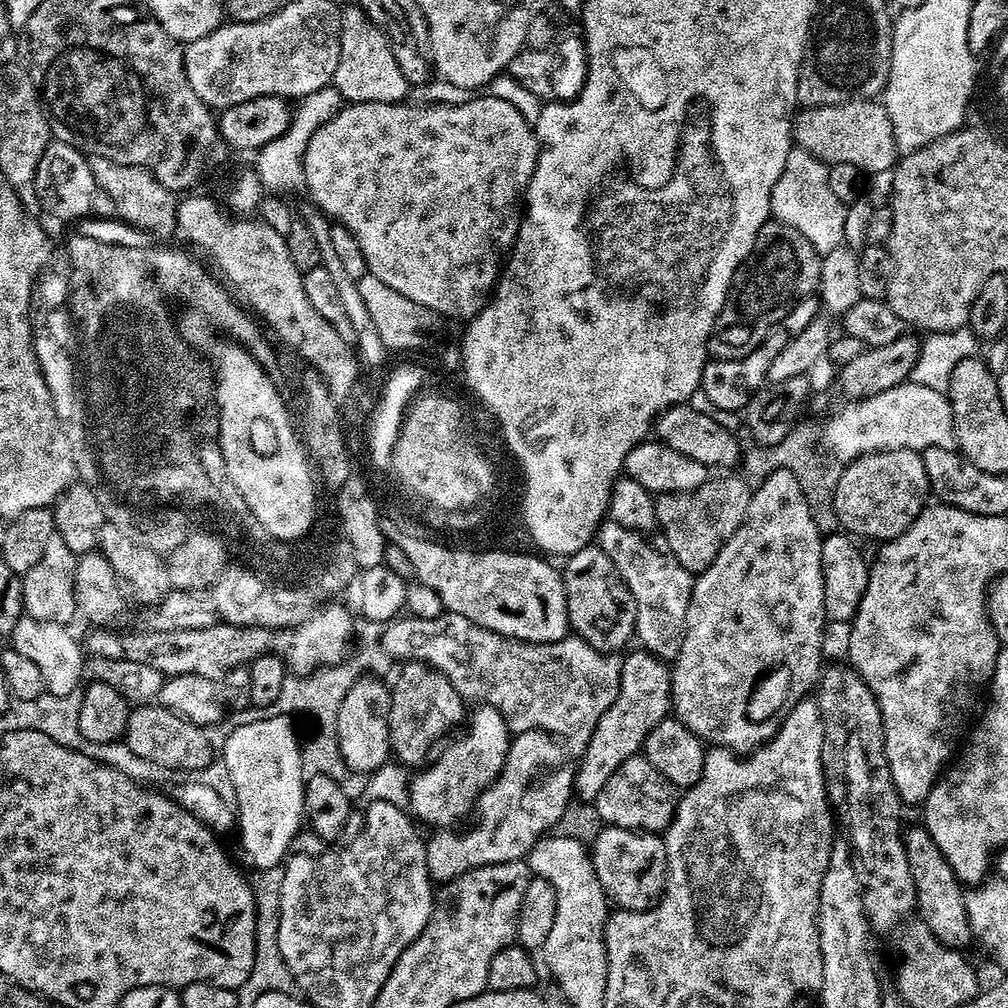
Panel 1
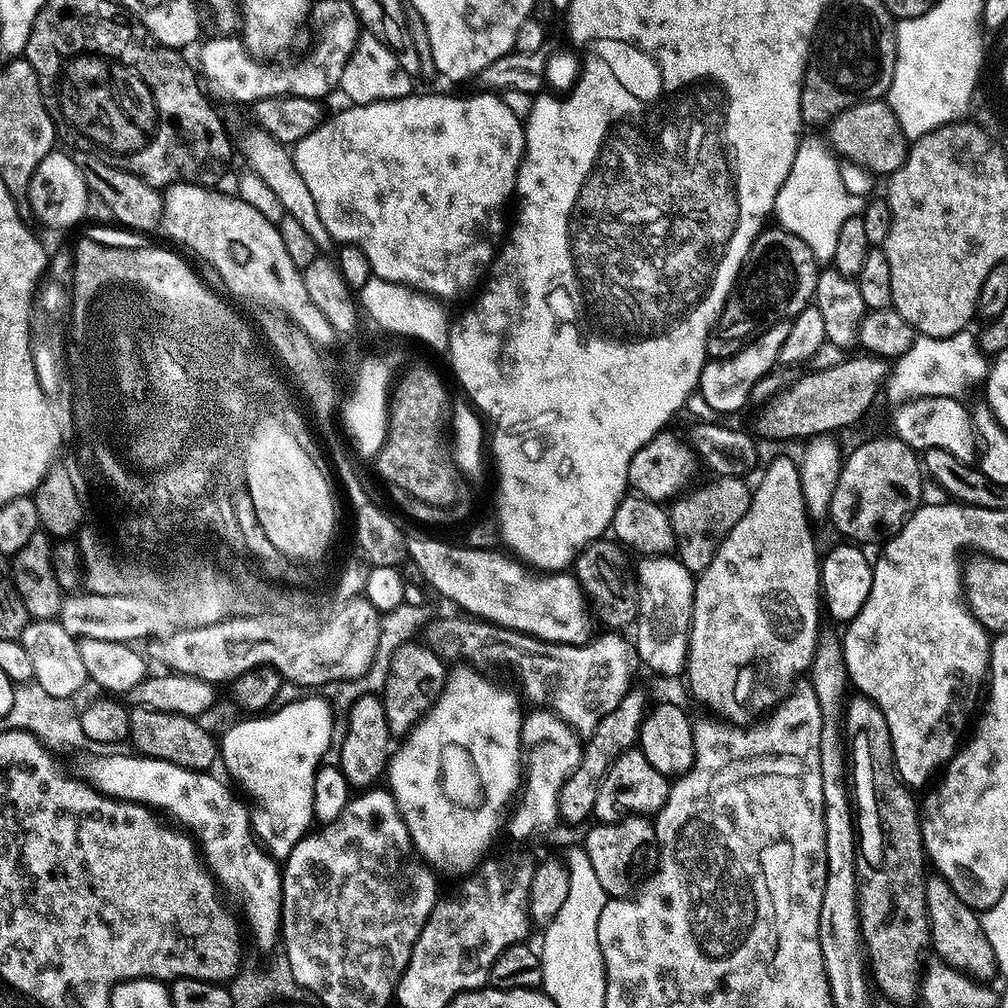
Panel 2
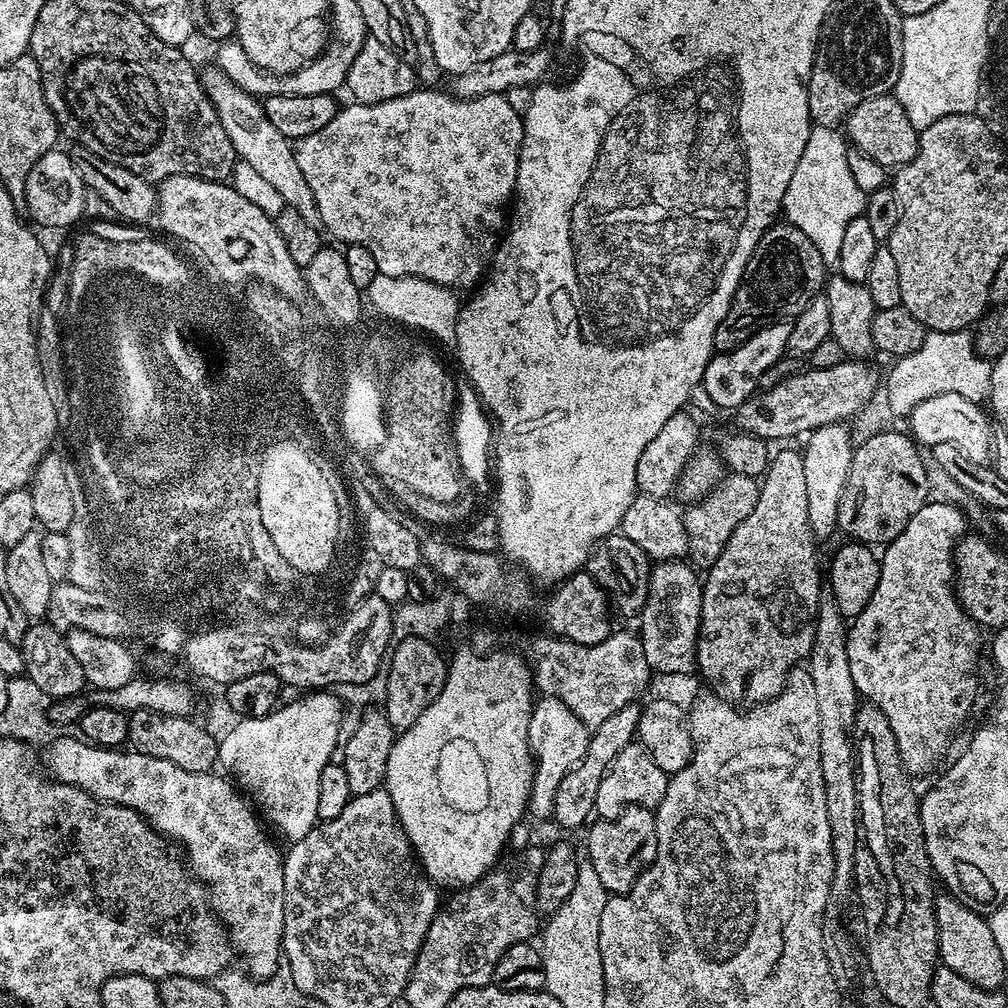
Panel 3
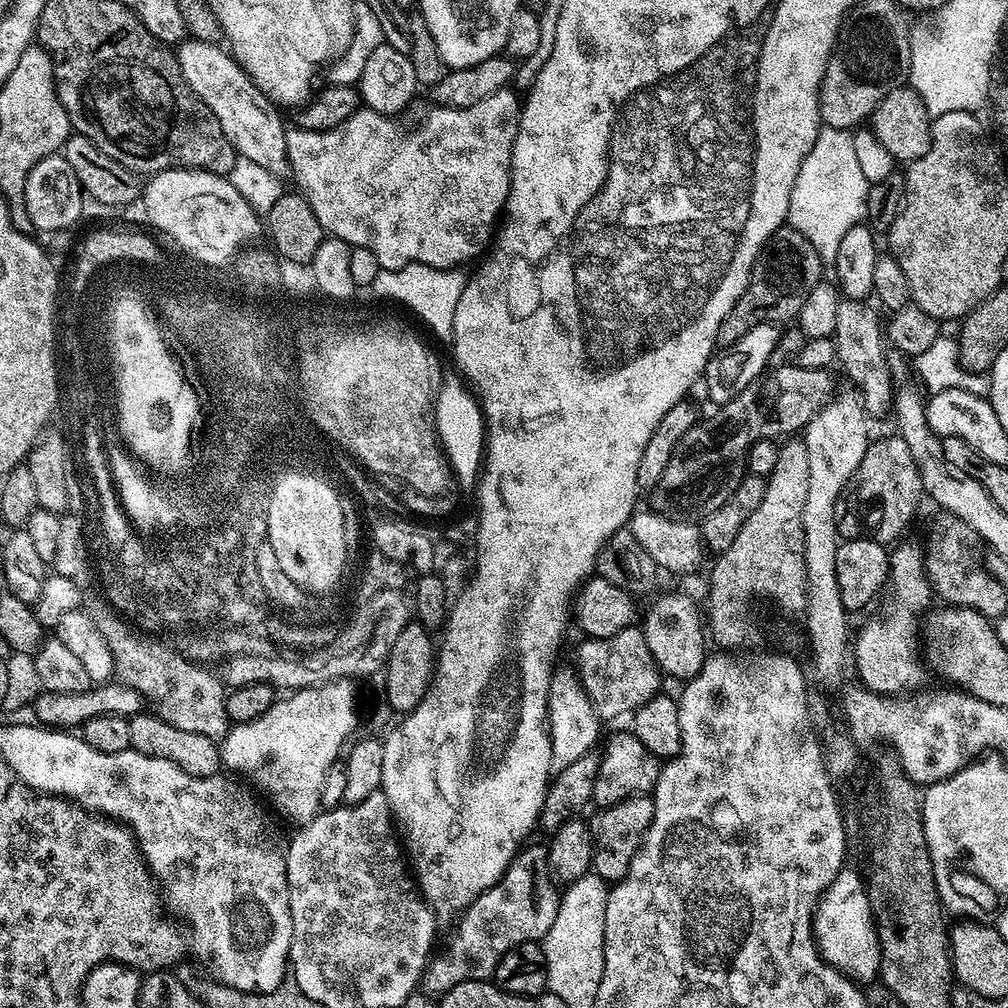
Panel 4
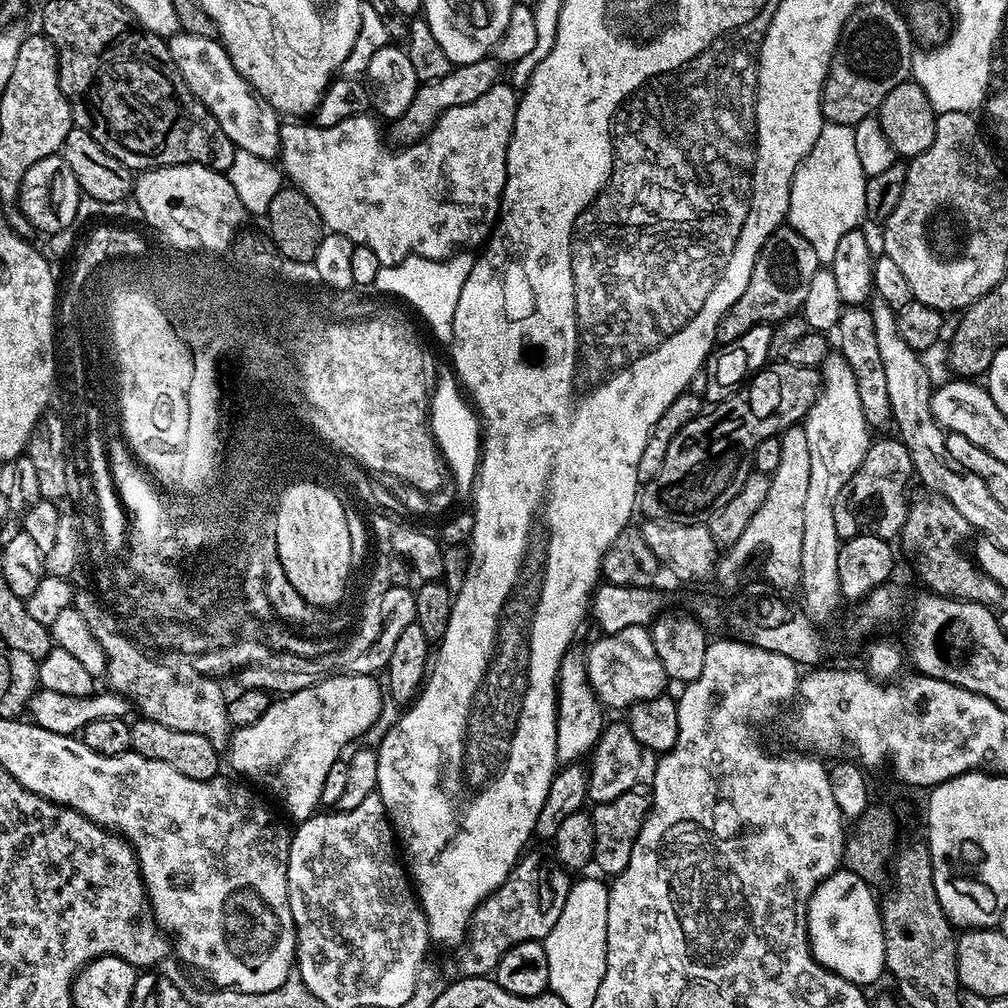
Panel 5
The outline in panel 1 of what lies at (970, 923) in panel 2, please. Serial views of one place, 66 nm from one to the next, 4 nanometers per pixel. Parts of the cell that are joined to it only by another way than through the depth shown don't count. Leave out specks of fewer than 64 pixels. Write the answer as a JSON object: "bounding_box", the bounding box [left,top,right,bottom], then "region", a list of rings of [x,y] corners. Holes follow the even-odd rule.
{"bounding_box":[904,826,973,950],"region":[[[917,826],[908,828],[904,834],[906,846],[906,860],[910,862],[910,874],[914,878],[914,890],[916,891],[916,912],[919,919],[948,948],[957,950],[967,949],[968,943],[973,943],[972,927],[968,921],[968,911],[964,901],[966,892],[960,883],[960,879],[954,874],[950,862],[938,850],[934,838],[930,838],[927,828]]]}

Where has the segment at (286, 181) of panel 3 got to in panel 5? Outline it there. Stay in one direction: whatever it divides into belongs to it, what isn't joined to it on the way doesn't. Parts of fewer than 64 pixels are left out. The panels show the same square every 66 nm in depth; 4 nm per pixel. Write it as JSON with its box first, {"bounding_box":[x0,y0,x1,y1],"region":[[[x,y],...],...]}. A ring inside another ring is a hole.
{"bounding_box":[167,32,280,161],"region":[[[175,32],[167,37],[170,58],[174,58],[174,66],[178,66],[178,74],[186,82],[186,86],[214,114],[218,126],[235,144],[237,149],[254,154],[255,157],[275,161],[280,154],[279,127],[264,128],[264,120],[260,117],[262,101],[255,90],[248,85],[246,78],[238,74],[234,62],[230,62],[228,52],[219,39],[198,38],[198,34]]]}

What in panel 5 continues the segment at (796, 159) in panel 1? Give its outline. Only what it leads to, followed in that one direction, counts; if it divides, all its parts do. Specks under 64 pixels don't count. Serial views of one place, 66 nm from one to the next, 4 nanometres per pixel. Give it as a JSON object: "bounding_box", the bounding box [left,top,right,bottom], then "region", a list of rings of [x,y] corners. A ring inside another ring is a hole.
{"bounding_box":[786,122,867,265],"region":[[[825,122],[822,134],[818,134],[818,142],[814,142],[814,150],[806,154],[794,174],[786,217],[787,227],[810,242],[821,265],[831,265],[842,234],[850,234],[850,230],[860,228],[865,223],[867,181],[854,146],[853,125]]]}

